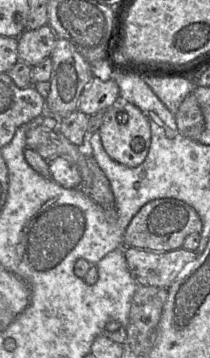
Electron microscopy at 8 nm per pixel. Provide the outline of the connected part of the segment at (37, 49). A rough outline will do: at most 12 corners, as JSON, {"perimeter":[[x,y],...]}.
{"perimeter":[[49,25],[18,37],[18,61],[35,66],[50,57],[57,36]]}

